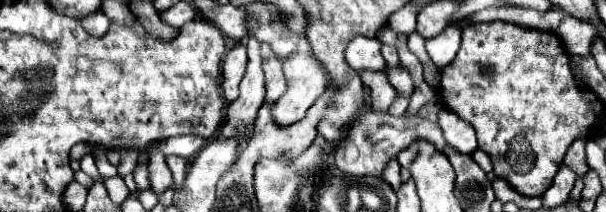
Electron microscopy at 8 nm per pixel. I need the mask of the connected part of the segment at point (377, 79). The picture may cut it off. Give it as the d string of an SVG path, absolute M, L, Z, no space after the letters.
M358 71L358 75L360 75L360 79L372 79L372 83L368 85L372 100L371 109L373 111L388 110L399 95L390 85L388 75L384 71Z

